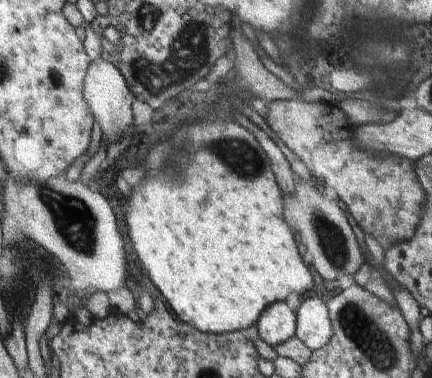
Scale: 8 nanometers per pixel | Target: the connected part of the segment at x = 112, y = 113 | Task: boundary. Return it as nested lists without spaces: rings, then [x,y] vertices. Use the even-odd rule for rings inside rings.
[[[97,59],[91,61],[83,79],[83,99],[87,103],[87,107],[91,109],[93,119],[99,123],[101,131],[103,131],[103,139],[109,143],[111,139],[117,137],[117,133],[127,131],[127,127],[133,121],[133,113],[131,113],[131,103],[135,101],[135,95],[129,91],[129,87],[125,85],[123,75],[119,73],[117,67],[113,67],[111,63]]]

